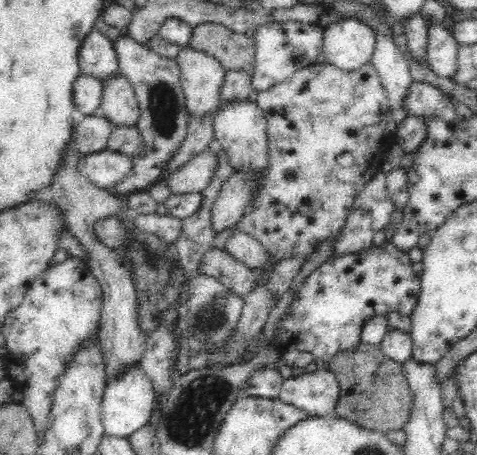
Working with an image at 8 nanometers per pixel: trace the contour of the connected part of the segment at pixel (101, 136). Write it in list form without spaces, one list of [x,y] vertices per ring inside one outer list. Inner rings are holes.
[[[99,113],[86,116],[74,130],[77,150],[87,155],[106,148],[112,126],[113,123]]]

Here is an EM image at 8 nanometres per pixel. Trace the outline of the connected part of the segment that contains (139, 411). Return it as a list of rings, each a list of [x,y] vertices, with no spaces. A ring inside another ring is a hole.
[[[138,361],[130,363],[106,381],[100,409],[103,431],[110,436],[127,437],[148,424],[154,406],[155,394],[151,380],[144,374]]]

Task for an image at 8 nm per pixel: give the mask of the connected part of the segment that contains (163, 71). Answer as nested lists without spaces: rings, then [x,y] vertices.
[[[122,33],[113,41],[114,51],[120,66],[120,71],[133,85],[136,99],[140,108],[140,118],[137,126],[142,133],[144,154],[134,159],[134,172],[124,178],[116,188],[111,189],[112,196],[130,196],[132,192],[148,190],[152,185],[163,180],[165,164],[185,139],[190,117],[186,113],[184,91],[180,83],[180,66],[176,59],[168,59],[144,47],[133,38]]]

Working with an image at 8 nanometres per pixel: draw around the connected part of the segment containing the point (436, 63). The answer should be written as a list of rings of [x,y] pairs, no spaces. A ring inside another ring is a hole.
[[[441,23],[427,24],[426,65],[439,77],[448,77],[456,71],[456,53],[459,44]]]

